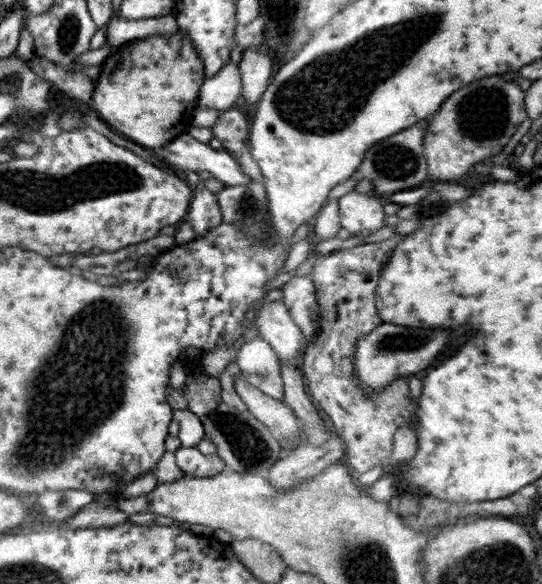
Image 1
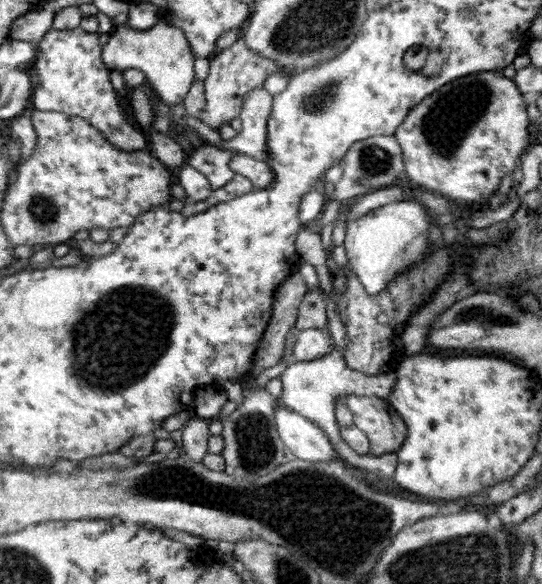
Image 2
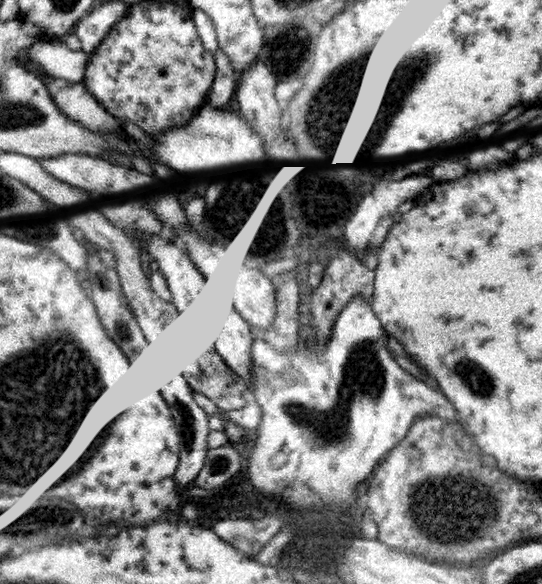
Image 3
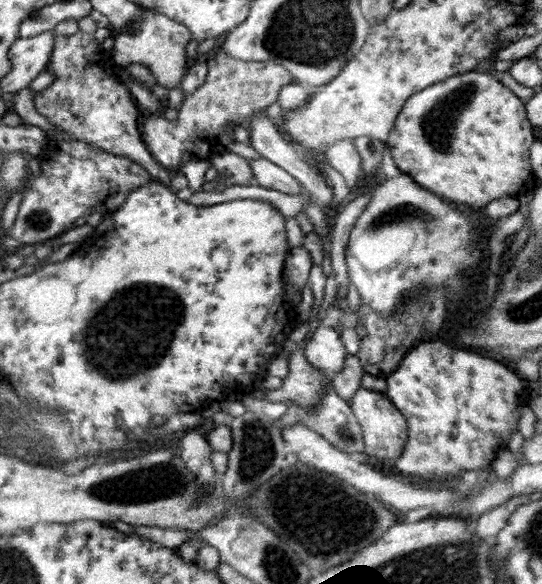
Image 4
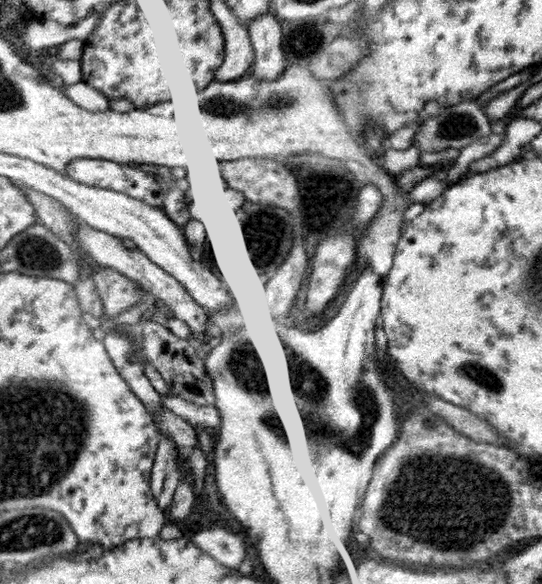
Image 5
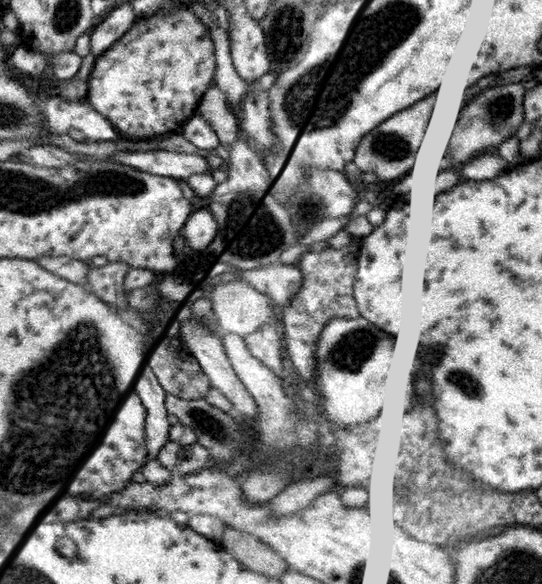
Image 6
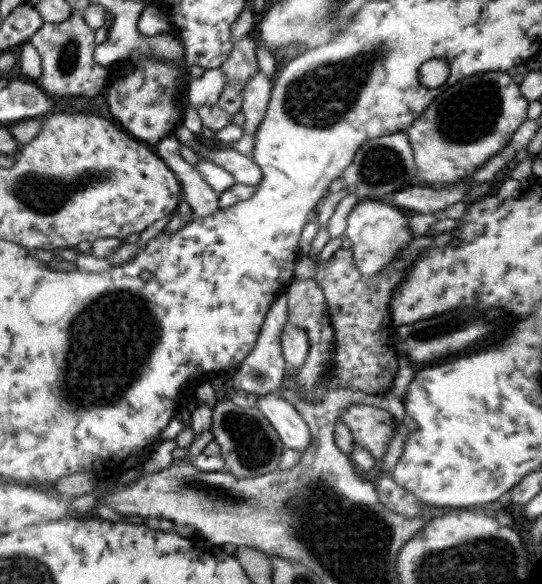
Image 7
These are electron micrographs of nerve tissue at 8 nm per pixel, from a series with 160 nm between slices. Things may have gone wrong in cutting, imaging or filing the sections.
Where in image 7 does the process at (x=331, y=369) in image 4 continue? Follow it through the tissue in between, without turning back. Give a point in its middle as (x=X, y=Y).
(x=295, y=341)

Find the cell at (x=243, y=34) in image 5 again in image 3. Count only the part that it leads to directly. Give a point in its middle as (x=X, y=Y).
(x=225, y=84)

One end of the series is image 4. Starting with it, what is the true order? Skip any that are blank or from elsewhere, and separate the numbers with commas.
4, 2, 7, 1, 6, 3, 5

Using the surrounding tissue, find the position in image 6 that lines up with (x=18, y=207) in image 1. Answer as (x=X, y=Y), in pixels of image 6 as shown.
(x=16, y=209)

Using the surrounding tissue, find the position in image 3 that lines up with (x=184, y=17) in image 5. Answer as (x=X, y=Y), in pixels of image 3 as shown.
(x=168, y=29)

